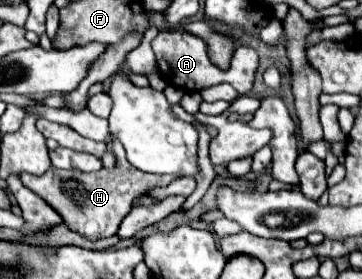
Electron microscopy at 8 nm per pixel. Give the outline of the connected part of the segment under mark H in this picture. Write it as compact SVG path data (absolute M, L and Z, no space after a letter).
M116 141L116 165L112 169L102 167L96 173L82 173L82 171L66 171L50 167L40 177L30 173L20 173L18 177L28 189L32 189L36 195L48 201L62 215L66 227L92 241L116 235L122 219L130 213L138 197L148 195L148 191L154 187L166 187L170 181L176 179L172 175L150 175L134 171L134 167L130 167L130 163L126 161L124 147L120 141Z

